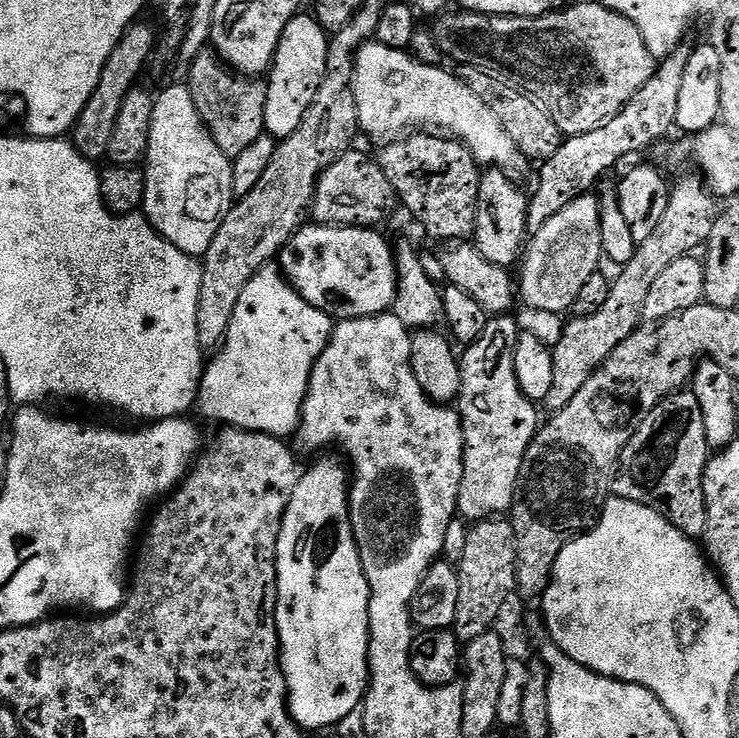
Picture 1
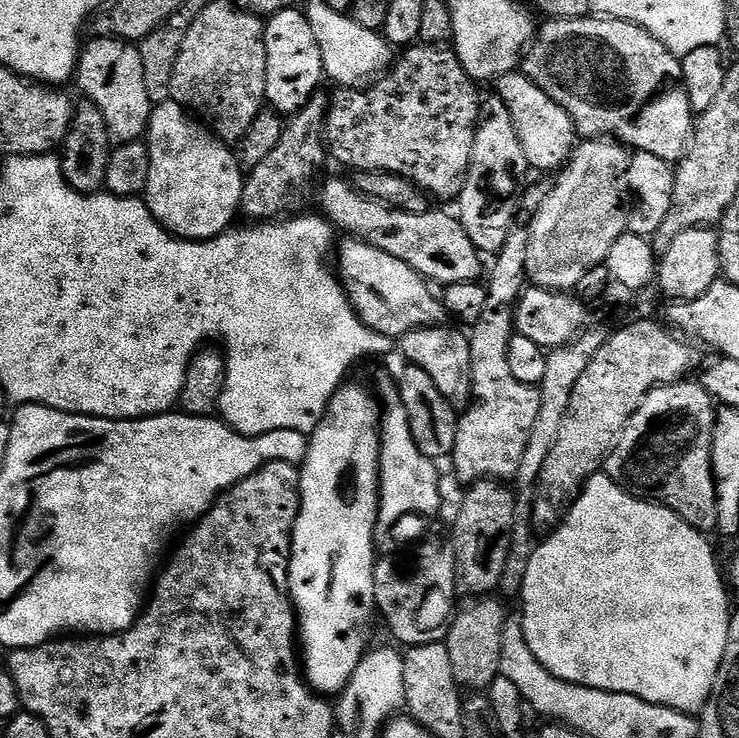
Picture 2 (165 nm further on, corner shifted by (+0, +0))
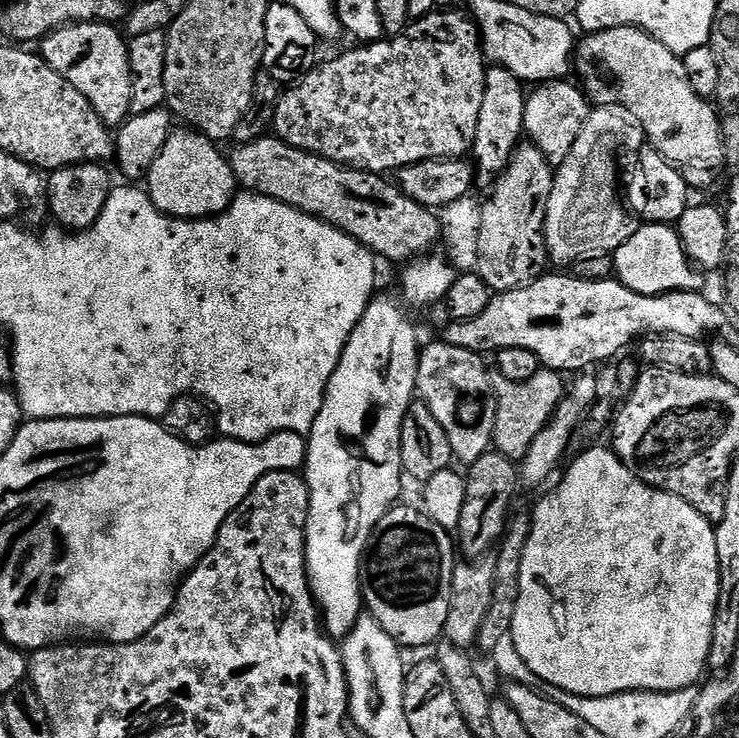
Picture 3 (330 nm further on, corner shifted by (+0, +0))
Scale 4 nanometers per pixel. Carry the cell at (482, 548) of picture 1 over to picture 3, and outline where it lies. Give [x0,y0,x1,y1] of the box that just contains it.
[456,450,520,559]

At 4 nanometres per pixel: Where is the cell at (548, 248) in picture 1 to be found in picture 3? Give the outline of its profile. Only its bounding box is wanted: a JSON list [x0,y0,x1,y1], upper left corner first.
[544,104,646,266]

